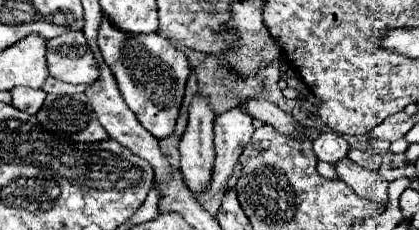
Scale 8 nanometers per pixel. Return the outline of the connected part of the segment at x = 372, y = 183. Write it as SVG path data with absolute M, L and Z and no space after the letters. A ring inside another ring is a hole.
M340 158L332 166L336 168L338 178L344 180L356 194L370 198L372 202L376 202L380 206L388 202L388 194L386 194L388 182L380 174L354 164L350 158Z

